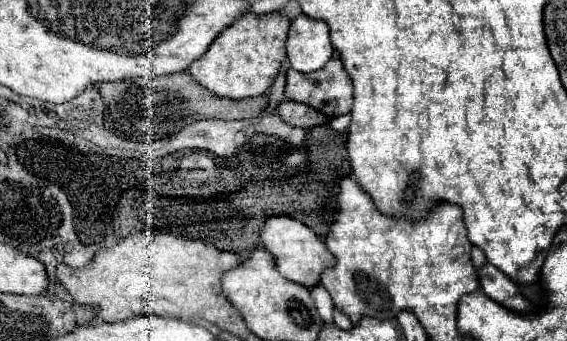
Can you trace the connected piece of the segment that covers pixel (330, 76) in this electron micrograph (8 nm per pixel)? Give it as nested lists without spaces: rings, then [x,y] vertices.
[[[333,57],[327,61],[327,65],[313,73],[299,73],[289,69],[287,73],[287,87],[285,97],[297,103],[305,103],[317,111],[323,111],[327,117],[339,117],[343,113],[349,113],[353,107],[353,87],[351,77],[343,67],[343,61],[339,57]]]

